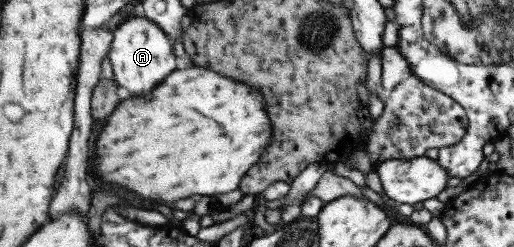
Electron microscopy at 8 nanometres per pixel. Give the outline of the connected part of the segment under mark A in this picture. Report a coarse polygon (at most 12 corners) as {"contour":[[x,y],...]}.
{"contour":[[147,17],[121,21],[107,56],[131,96],[175,70],[168,36]]}

